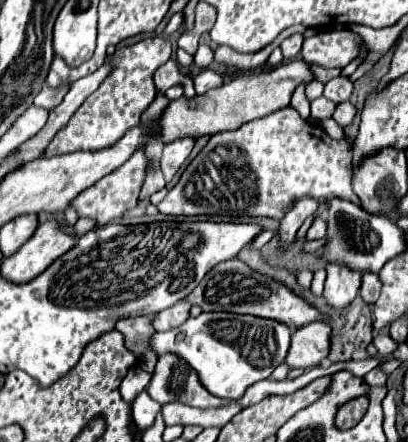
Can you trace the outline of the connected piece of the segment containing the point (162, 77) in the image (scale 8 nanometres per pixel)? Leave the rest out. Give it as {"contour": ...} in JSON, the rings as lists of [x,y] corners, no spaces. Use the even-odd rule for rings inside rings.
{"contour":[[[169,60],[161,68],[157,68],[153,76],[157,93],[161,92],[164,94],[168,88],[179,84],[179,86],[183,86],[184,96],[193,98],[195,90],[193,90],[191,76],[187,76],[185,72],[183,74],[177,74],[177,72],[183,72],[183,70],[179,68],[179,64],[175,60]]]}

